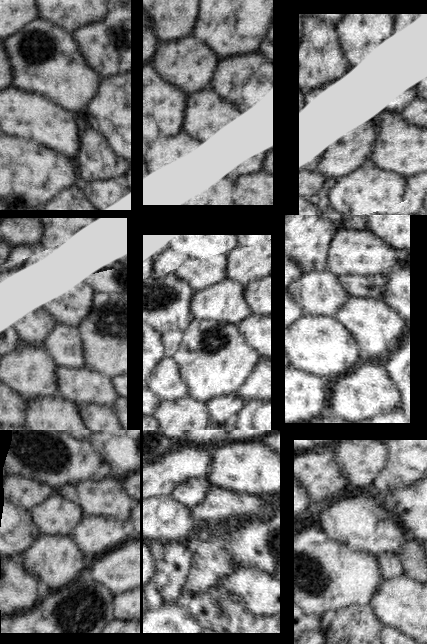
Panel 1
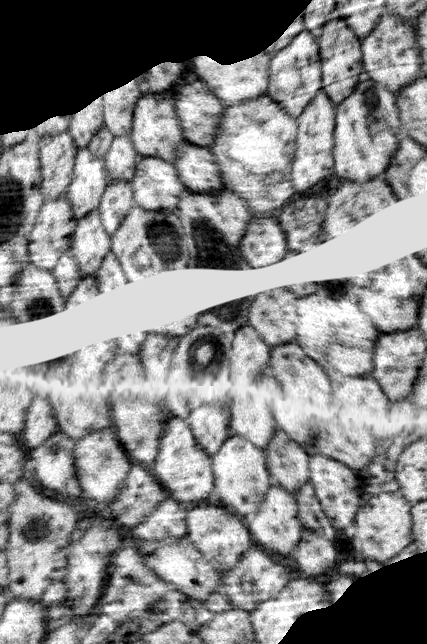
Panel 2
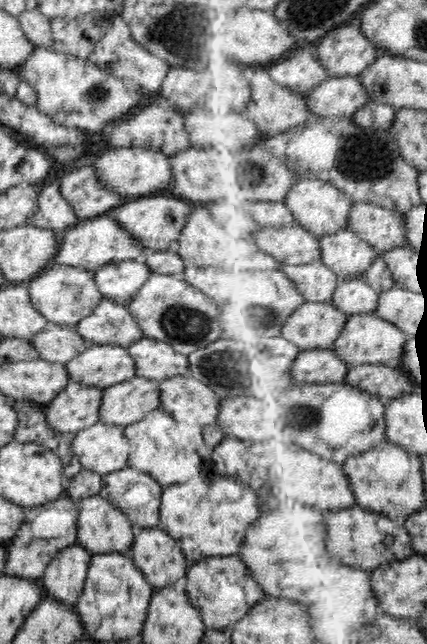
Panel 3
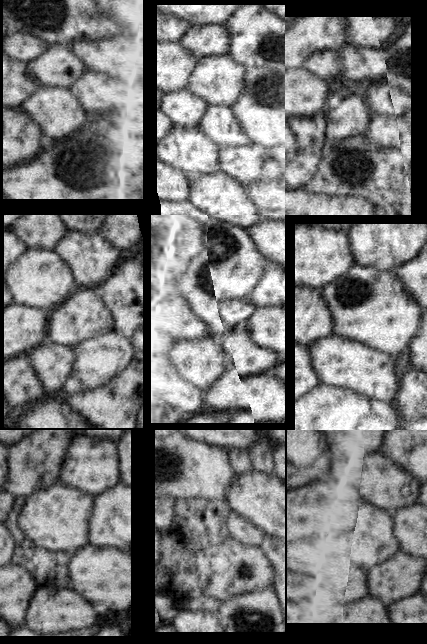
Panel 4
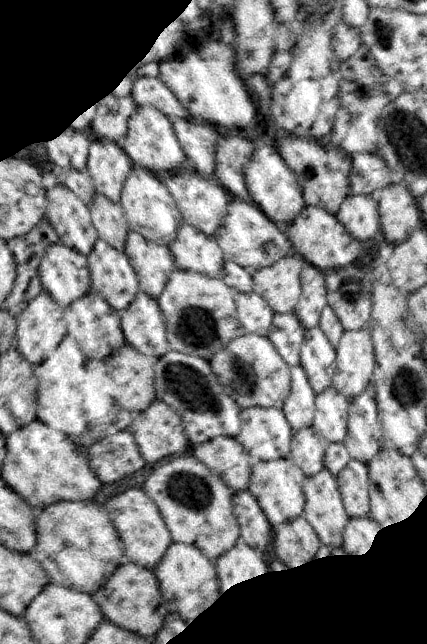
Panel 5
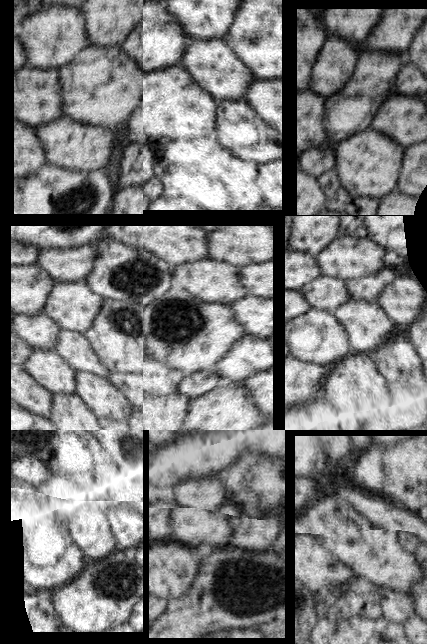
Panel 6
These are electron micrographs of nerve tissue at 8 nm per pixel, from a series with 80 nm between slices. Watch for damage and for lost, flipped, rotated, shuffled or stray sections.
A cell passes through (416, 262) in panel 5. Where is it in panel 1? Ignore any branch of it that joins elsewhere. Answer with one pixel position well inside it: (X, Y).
(107, 497)

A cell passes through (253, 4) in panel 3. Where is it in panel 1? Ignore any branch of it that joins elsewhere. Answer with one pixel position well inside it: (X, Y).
(127, 605)

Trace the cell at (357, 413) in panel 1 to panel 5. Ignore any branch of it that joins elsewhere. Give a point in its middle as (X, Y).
(150, 138)

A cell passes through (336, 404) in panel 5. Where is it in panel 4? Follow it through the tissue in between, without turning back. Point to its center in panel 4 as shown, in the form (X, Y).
(189, 150)

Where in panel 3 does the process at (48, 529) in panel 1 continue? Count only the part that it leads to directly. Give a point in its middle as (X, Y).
(338, 96)

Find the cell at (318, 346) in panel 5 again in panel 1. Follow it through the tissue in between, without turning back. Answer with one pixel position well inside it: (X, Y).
(83, 386)

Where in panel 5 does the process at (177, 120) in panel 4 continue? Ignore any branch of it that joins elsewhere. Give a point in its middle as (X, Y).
(308, 448)

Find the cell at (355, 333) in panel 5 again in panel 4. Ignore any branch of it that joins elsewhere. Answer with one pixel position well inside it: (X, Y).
(222, 197)

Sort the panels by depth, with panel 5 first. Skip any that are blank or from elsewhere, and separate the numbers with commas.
5, 6, 3, 2, 4, 1

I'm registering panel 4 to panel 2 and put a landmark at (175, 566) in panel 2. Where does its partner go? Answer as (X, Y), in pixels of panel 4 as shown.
(102, 364)

